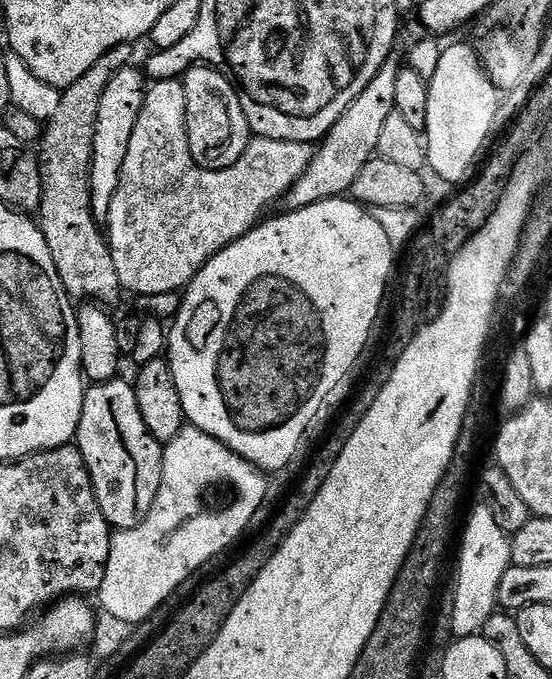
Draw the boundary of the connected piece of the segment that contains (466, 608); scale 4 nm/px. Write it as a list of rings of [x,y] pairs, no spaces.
[[[480,506],[472,512],[464,528],[464,541],[460,544],[460,565],[456,568],[456,593],[452,596],[452,636],[481,635],[486,622],[498,605],[498,582],[512,564],[512,546],[509,533],[494,522],[494,514],[487,506]]]

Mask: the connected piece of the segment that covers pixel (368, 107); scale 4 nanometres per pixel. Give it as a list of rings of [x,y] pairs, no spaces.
[[[389,58],[385,64],[374,74],[370,86],[350,102],[346,114],[324,135],[318,147],[313,151],[310,166],[302,174],[302,178],[284,197],[282,204],[285,209],[295,210],[314,206],[323,200],[335,200],[351,193],[358,174],[362,174],[362,166],[370,162],[377,155],[378,137],[382,135],[382,125],[386,118],[396,111],[394,106],[394,82],[396,73],[402,67],[401,61]]]

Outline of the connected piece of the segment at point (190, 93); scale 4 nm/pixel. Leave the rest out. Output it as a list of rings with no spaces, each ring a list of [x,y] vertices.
[[[197,66],[185,72],[182,77],[182,103],[190,154],[198,167],[221,172],[234,166],[234,162],[246,154],[248,142],[253,139],[254,133],[242,110],[236,88],[219,70]]]

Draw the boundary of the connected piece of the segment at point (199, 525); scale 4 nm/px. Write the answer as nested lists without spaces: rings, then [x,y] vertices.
[[[185,426],[178,438],[163,445],[162,482],[158,486],[158,498],[150,506],[150,514],[138,526],[113,531],[110,542],[110,558],[106,562],[106,574],[98,593],[100,604],[116,620],[127,626],[135,626],[149,620],[164,603],[219,552],[224,552],[244,531],[249,531],[252,519],[261,511],[268,496],[265,473],[253,467],[238,454],[234,454],[222,442],[210,438],[202,430]]]

